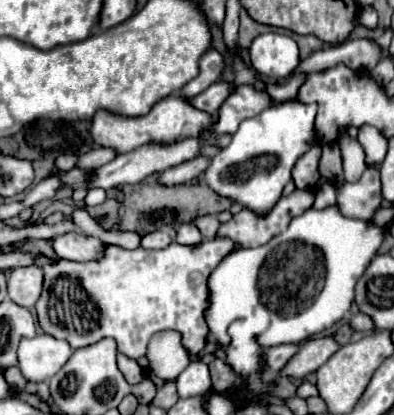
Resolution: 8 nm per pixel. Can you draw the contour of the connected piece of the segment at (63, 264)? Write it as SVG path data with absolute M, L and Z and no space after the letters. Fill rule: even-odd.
M227 237L203 239L191 247L173 241L165 249L125 249L113 243L107 243L107 251L103 259L91 263L71 263L67 259L47 259L43 253L37 253L43 259L45 283L43 293L35 305L39 323L45 333L53 333L59 339L65 339L73 349L87 347L91 343L101 341L103 337L113 337L121 353L131 359L141 359L147 353L147 345L151 335L159 331L179 331L181 343L191 355L199 355L205 347L205 337L209 327L205 323L203 311L207 307L207 277L219 265L219 261L235 249L235 243ZM67 275L69 279L81 279L91 301L99 307L99 323L95 329L81 331L63 331L55 327L47 319L47 299L51 291L51 283L59 277Z

